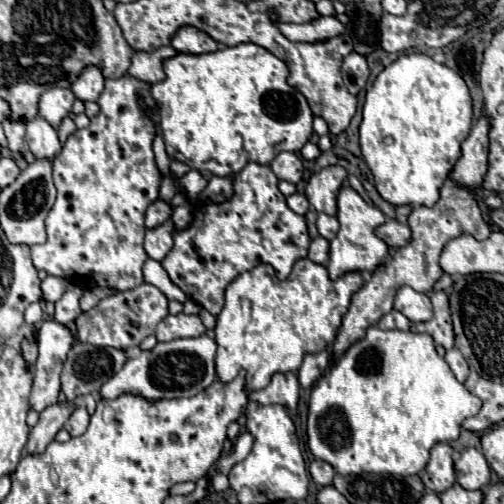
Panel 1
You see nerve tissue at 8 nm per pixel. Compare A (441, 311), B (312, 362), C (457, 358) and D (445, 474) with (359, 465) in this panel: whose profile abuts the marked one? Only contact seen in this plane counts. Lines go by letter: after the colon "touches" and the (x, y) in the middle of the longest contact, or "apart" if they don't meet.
A: touches (425, 333)
B: touches (320, 377)
C: touches (452, 371)
D: touches (429, 453)

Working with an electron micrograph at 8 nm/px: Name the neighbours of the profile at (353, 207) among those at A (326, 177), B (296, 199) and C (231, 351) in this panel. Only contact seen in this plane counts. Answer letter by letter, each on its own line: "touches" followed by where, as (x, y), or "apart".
A: touches (336, 199)
B: apart
C: touches (343, 273)

